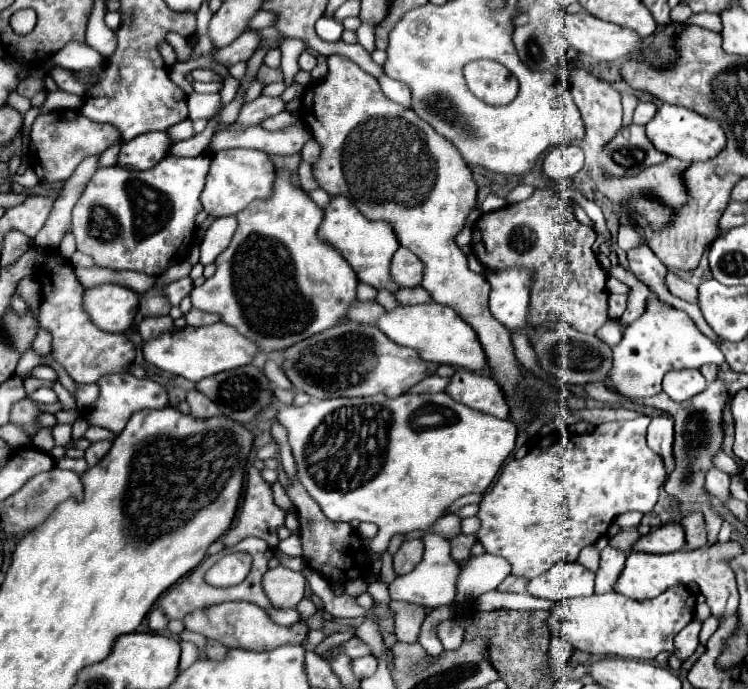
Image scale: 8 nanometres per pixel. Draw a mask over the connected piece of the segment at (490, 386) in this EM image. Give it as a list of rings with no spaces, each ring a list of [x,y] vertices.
[[[457,371],[453,375],[453,381],[445,389],[455,401],[477,409],[481,413],[489,413],[497,419],[507,419],[509,417],[509,407],[505,403],[505,395],[499,389],[499,385],[481,373],[471,373],[471,371]]]

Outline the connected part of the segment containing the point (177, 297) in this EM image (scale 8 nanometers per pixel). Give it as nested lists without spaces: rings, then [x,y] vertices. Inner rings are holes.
[[[185,277],[185,279],[179,279],[179,281],[171,283],[169,287],[165,287],[165,293],[171,299],[171,305],[179,305],[181,299],[191,293],[191,289],[193,289],[193,281],[189,277]]]

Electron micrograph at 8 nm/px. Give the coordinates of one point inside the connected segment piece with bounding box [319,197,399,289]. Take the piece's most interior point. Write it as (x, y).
(368, 245)

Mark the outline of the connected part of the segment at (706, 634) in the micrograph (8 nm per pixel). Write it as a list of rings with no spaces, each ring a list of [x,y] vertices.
[[[709,617],[707,621],[703,621],[701,633],[699,633],[699,643],[701,643],[701,645],[705,645],[705,643],[707,643],[707,639],[717,631],[717,625],[719,625],[719,621],[717,621],[717,619],[713,619],[713,617]]]

